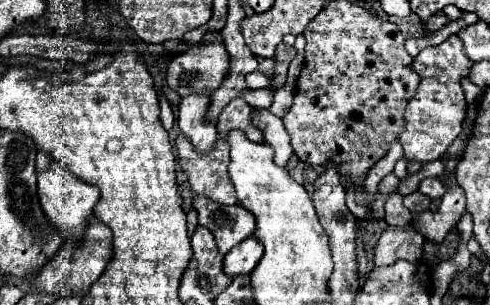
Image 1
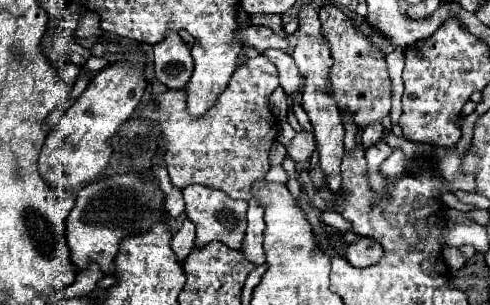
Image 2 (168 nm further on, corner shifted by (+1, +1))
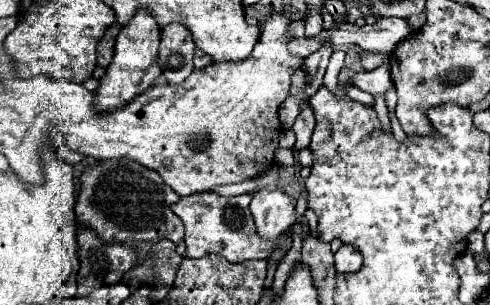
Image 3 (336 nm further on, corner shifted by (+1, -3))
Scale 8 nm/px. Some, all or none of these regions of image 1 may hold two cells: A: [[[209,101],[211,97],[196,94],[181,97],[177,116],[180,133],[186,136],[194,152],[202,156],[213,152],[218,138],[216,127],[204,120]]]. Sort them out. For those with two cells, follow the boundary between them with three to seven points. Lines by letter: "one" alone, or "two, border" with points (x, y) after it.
A: one

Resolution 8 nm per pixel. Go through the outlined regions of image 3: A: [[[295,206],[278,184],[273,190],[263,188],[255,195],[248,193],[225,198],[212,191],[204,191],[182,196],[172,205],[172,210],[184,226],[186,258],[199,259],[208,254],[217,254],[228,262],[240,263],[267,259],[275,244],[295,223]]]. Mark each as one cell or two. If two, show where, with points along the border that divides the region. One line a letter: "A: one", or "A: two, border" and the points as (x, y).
A: two, border (252, 195), (248, 208), (252, 215), (254, 228), (263, 239), (274, 244)

